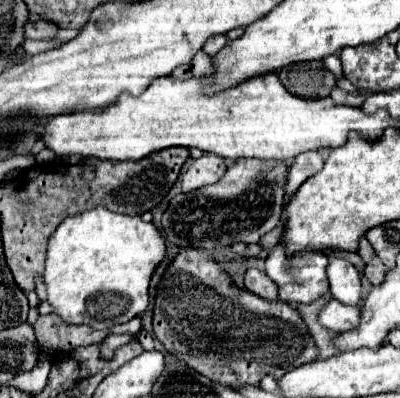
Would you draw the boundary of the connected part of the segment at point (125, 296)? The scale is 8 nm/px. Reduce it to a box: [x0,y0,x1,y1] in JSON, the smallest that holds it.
[44,208,166,330]

